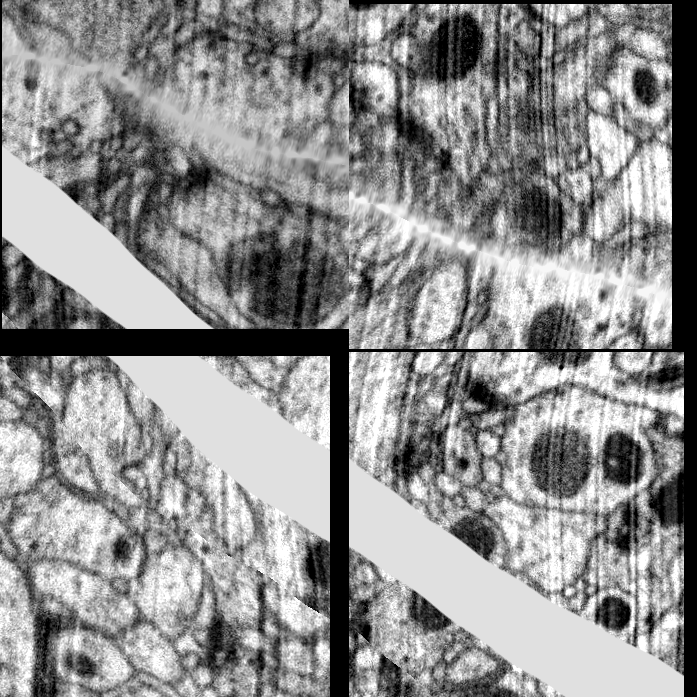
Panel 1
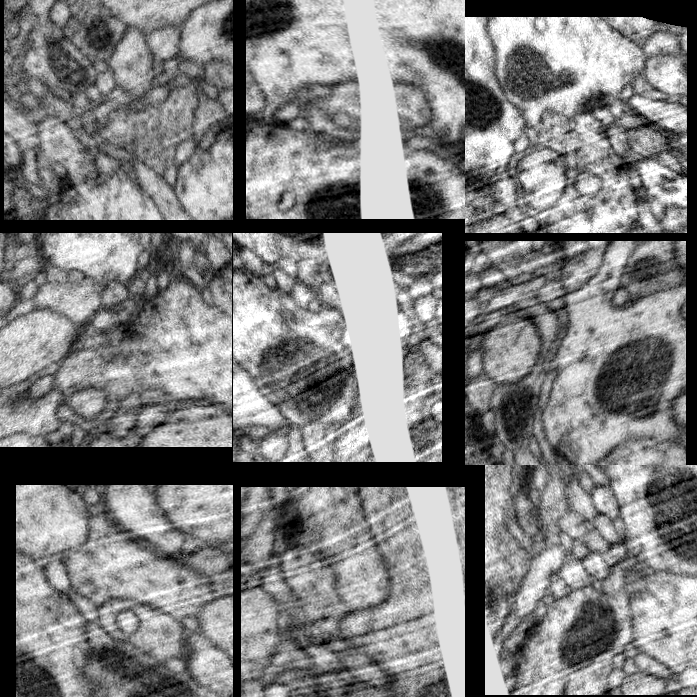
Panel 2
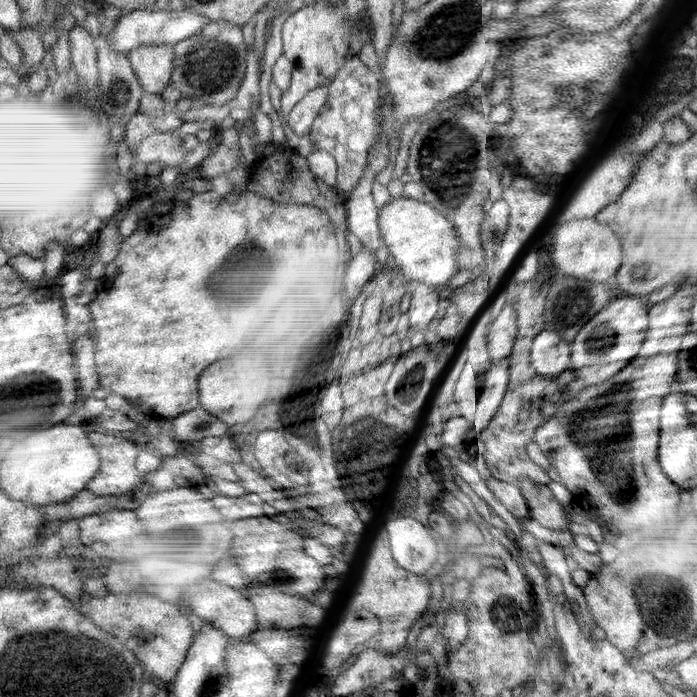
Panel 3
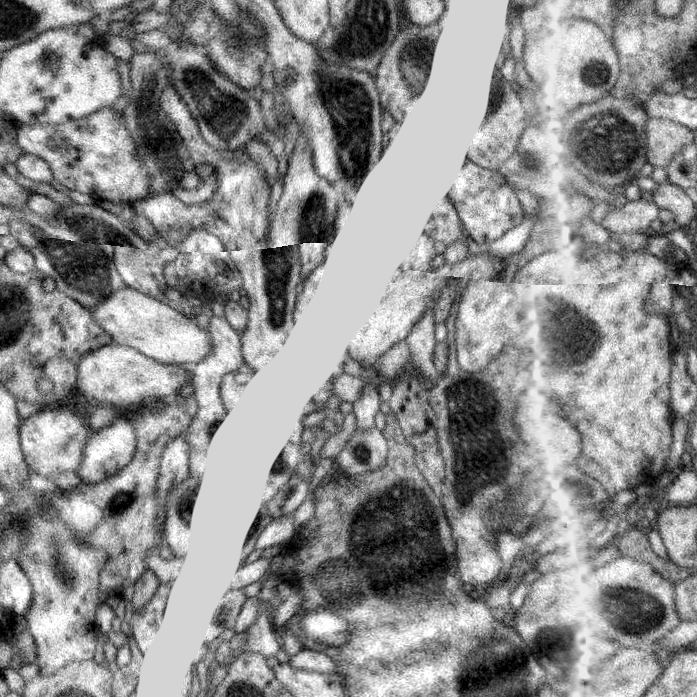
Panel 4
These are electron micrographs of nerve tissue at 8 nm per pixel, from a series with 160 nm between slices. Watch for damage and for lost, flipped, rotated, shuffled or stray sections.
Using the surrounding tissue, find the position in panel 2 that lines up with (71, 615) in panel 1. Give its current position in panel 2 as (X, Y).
(157, 658)

